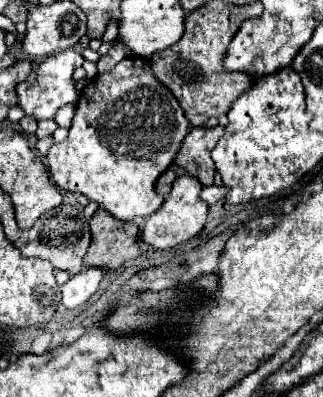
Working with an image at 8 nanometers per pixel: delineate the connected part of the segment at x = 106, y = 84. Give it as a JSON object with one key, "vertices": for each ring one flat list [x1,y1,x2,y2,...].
{"vertices":[[130,56,124,62,118,62,110,72,92,78,82,90,68,138,62,144,52,146,48,152,48,170,58,188,84,194,88,200,96,202,122,222,134,220,138,216,146,218,164,202,164,198,154,190,154,182,170,166,184,136,188,134,188,128,190,124,180,104,172,92,154,78,150,62]]}

